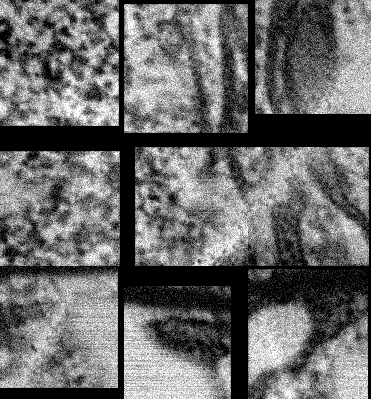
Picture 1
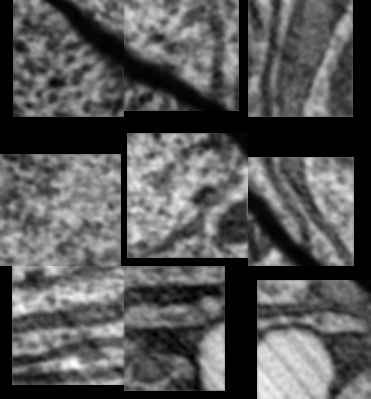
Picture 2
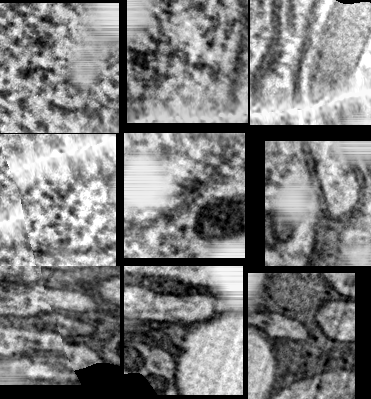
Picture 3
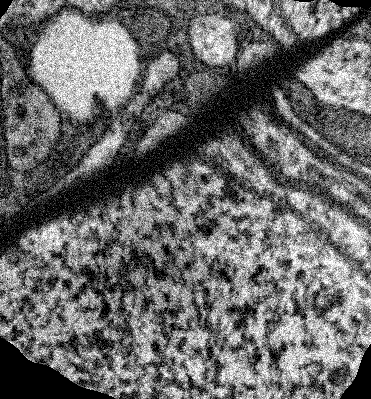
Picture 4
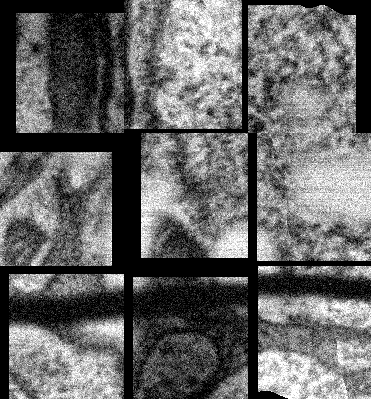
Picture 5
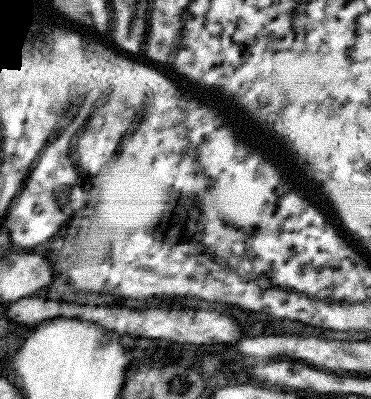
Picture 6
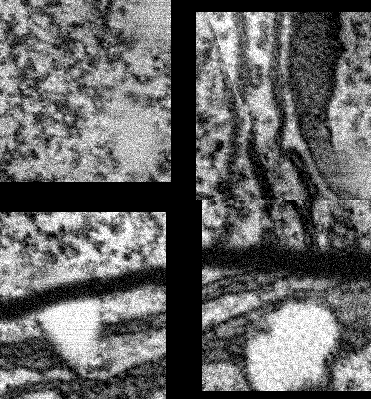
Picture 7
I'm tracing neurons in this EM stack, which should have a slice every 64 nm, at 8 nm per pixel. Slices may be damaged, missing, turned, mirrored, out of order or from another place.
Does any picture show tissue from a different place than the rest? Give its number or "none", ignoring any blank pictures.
none

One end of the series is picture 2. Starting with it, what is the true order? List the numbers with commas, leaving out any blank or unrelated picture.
2, 3, 6, 4, 7, 1, 5

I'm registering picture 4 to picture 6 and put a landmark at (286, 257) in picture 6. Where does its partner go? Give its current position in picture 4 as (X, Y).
(47, 248)

